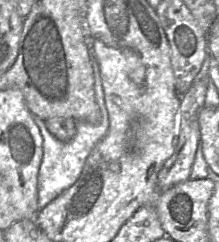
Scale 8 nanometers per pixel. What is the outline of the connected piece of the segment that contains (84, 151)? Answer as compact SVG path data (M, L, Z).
M89 27L87 32L87 48L89 50L93 70L95 101L99 107L101 121L96 125L92 125L84 121L75 121L75 136L68 142L61 142L49 133L47 127L45 126L44 120L40 119L38 116L32 115L43 139L43 155L37 178L38 211L43 209L48 203L76 182L81 174L88 155L95 145L106 135L109 128L108 113L105 106L105 97L100 78L99 66L93 58L94 56L91 51Z

